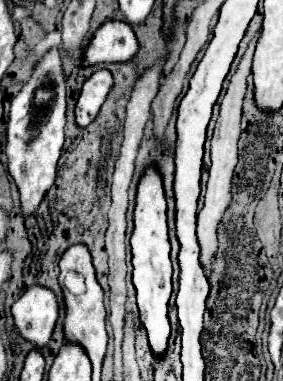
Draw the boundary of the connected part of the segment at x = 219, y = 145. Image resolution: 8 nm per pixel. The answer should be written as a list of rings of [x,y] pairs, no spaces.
[[[255,38],[251,40],[237,72],[231,78],[231,84],[227,88],[227,94],[221,102],[221,114],[215,126],[215,134],[211,140],[211,168],[209,168],[209,182],[207,182],[207,194],[205,194],[205,206],[203,210],[197,214],[197,238],[201,244],[201,264],[205,268],[205,274],[211,276],[213,274],[213,262],[215,262],[215,254],[219,250],[219,226],[223,224],[223,216],[231,204],[231,190],[233,190],[233,170],[237,166],[237,140],[241,134],[241,106],[243,106],[243,98],[247,92],[247,76],[251,72],[251,60],[253,60],[253,52],[255,52]]]

